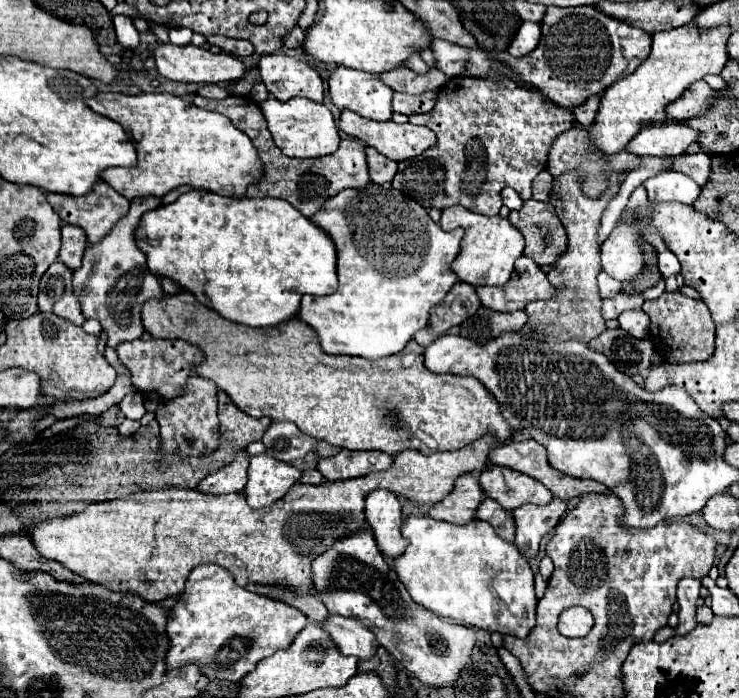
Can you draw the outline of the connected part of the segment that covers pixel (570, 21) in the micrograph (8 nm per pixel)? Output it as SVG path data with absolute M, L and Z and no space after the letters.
M549 6L541 22L541 32L541 42L529 56L513 58L509 52L487 52L487 56L501 62L527 86L543 92L557 106L569 110L595 94L603 94L619 78L633 74L647 58L651 44L651 36L645 30L619 22L595 6Z

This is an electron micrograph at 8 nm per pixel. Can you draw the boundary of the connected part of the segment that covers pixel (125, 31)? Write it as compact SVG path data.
M117 14L113 16L113 24L115 24L115 32L117 32L117 40L127 46L127 48L135 48L139 46L139 32L133 26L133 18Z

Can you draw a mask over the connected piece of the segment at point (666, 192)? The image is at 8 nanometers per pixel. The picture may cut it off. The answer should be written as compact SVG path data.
M661 172L649 180L645 180L645 188L649 192L651 202L683 202L691 204L697 200L701 188L693 178L677 172Z

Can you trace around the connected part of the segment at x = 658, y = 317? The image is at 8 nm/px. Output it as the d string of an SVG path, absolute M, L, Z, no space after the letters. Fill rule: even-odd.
M663 292L657 300L645 300L643 312L649 314L649 340L653 342L655 350L667 361L669 356L689 363L705 360L715 350L715 324L707 306L701 300L687 298L679 292Z

